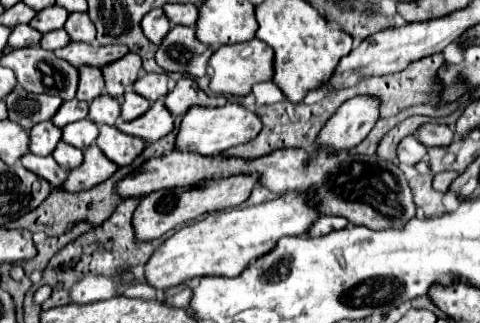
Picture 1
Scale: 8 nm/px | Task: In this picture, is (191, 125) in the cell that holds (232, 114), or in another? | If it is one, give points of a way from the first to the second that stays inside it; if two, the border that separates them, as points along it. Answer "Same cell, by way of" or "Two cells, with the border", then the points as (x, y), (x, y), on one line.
Same cell, by way of (212, 112)

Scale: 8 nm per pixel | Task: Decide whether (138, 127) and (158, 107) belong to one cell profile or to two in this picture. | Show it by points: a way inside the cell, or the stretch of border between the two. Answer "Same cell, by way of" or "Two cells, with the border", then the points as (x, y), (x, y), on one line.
Same cell, by way of (143, 120)

